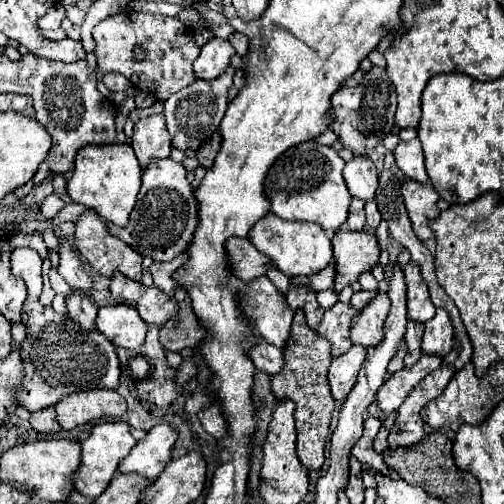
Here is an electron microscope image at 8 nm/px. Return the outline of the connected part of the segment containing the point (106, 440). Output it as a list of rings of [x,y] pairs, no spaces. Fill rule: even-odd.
[[[124,421],[96,425],[92,429],[90,437],[86,441],[82,441],[82,463],[80,463],[80,469],[78,469],[76,477],[74,477],[76,491],[80,491],[86,497],[98,497],[98,495],[102,495],[102,491],[108,487],[108,483],[112,481],[114,473],[118,471],[120,461],[130,453],[130,449],[136,443],[138,441],[132,437],[130,425],[124,423]]]

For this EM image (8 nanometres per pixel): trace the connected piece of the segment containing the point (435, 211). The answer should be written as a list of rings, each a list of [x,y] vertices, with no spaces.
[[[404,181],[402,195],[404,195],[404,203],[412,221],[412,229],[418,235],[418,239],[422,241],[432,239],[434,231],[430,229],[430,223],[434,221],[434,217],[440,215],[438,193],[432,189],[432,185]]]

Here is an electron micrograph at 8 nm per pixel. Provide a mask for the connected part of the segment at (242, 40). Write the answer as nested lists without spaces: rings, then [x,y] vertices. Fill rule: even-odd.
[[[234,33],[228,41],[232,43],[232,47],[236,49],[236,53],[238,53],[240,57],[246,55],[246,51],[248,51],[248,37],[246,37],[246,35],[242,35],[242,33]]]

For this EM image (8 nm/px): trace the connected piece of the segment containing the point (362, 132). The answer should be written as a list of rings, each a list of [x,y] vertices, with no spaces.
[[[370,69],[364,75],[362,85],[358,87],[342,87],[332,97],[332,113],[334,123],[330,129],[336,133],[338,141],[350,149],[354,155],[370,153],[378,141],[382,141],[394,127],[394,111],[396,111],[396,93],[390,77],[384,69]]]

